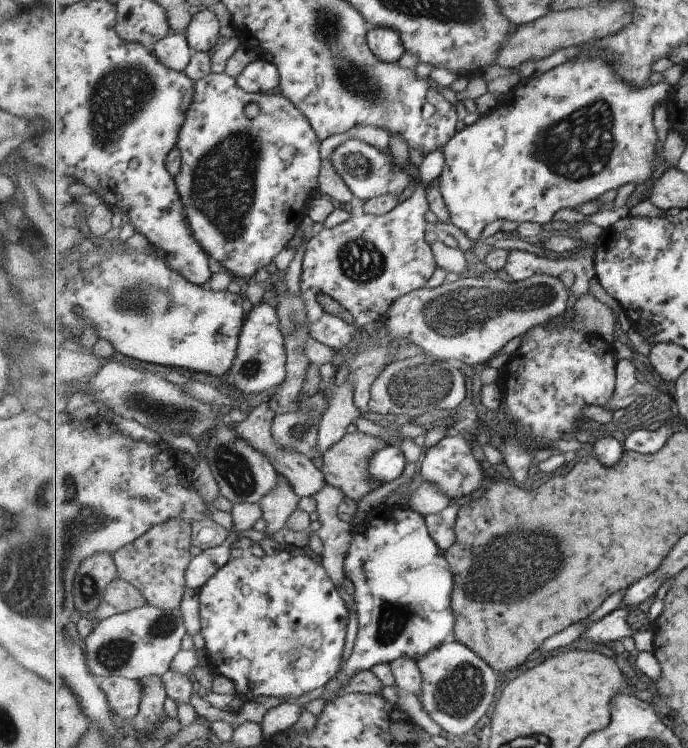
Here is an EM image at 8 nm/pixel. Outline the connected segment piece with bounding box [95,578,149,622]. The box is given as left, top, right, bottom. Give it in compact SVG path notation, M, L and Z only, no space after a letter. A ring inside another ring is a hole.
M120 578L108 586L104 602L95 619L101 622L114 615L130 612L148 604L141 589L136 588L130 581Z

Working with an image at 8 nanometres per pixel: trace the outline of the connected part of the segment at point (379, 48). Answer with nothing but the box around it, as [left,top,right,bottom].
[369,26,407,64]

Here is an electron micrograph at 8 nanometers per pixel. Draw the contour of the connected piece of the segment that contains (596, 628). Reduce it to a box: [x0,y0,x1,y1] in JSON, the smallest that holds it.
[581,606,640,644]

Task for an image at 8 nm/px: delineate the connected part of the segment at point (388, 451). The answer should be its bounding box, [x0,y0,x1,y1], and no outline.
[370,447,406,484]

